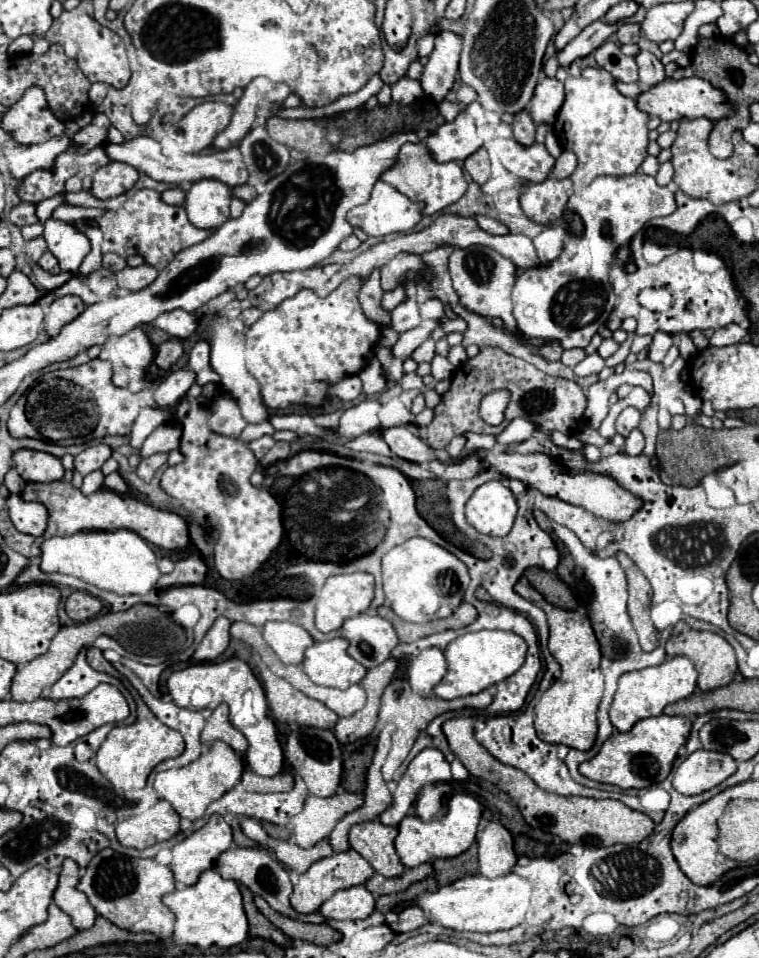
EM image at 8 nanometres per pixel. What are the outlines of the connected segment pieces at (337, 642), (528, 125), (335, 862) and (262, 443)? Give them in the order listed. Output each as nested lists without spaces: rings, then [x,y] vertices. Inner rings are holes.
[[[333,638],[315,642],[305,650],[303,668],[307,676],[321,686],[333,686],[339,690],[359,684],[367,672],[363,664],[347,654],[349,642],[345,638]]]
[[[521,110],[515,114],[513,132],[515,132],[515,140],[521,144],[533,144],[535,142],[535,122],[527,110]]]
[[[353,848],[347,852],[337,852],[333,856],[327,856],[319,862],[315,862],[307,872],[303,872],[297,880],[297,884],[293,886],[293,894],[291,894],[291,906],[295,912],[299,914],[311,914],[317,912],[319,906],[329,900],[337,890],[345,890],[357,884],[365,884],[365,880],[369,880],[375,874],[375,870],[371,868],[371,864],[357,854]]]
[[[261,436],[261,438],[253,440],[253,442],[249,442],[249,448],[255,452],[257,458],[261,458],[261,456],[265,456],[265,452],[267,452],[273,444],[275,444],[275,440],[273,440],[271,436]]]

